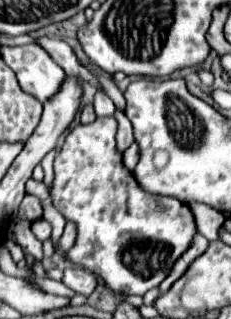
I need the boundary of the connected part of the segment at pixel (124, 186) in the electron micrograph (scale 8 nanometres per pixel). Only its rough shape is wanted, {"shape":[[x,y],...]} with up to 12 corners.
{"shape":[[115,118],[67,134],[53,206],[69,260],[115,294],[157,288],[197,226],[115,148]]}

